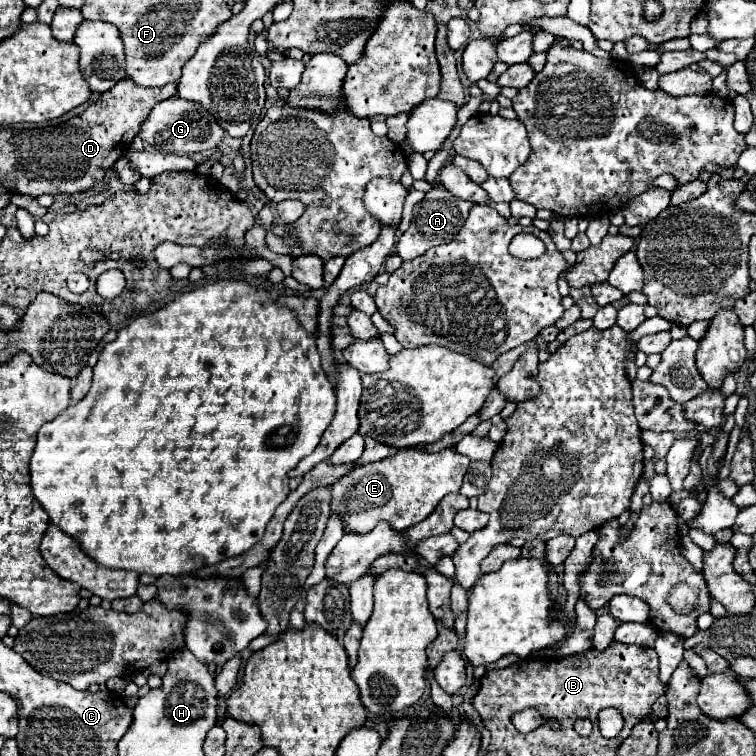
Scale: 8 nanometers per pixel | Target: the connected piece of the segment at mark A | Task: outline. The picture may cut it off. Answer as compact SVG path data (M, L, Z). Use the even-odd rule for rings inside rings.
M432 187L432 191L428 191L426 197L420 203L414 205L412 223L410 223L408 231L404 231L402 237L398 239L396 253L402 259L414 259L418 255L424 255L430 247L444 245L444 243L452 241L458 235L460 227L464 225L470 207L472 207L472 203L466 203L462 199L456 199L450 191L444 191L442 187Z

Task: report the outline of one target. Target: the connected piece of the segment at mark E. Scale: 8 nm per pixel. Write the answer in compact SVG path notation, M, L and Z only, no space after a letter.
M420 447L400 449L392 457L356 467L350 475L338 479L332 485L332 511L338 511L344 525L356 533L372 531L378 521L388 521L394 529L404 531L424 521L448 493L460 491L468 465L470 459L460 455L454 447L446 447L438 453Z

